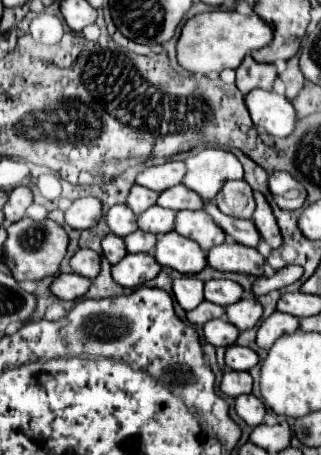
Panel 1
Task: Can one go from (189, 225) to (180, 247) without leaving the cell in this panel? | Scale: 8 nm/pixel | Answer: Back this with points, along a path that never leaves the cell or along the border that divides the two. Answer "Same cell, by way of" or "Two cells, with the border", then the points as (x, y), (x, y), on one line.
Two cells, with the border (174, 230), (178, 234), (190, 238), (190, 240), (195, 240), (200, 245), (200, 248), (207, 253)

